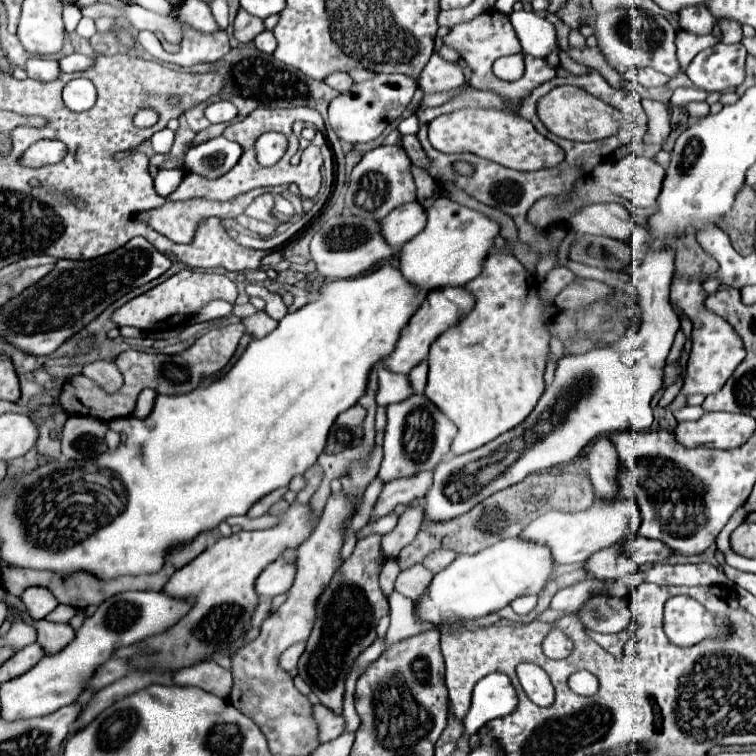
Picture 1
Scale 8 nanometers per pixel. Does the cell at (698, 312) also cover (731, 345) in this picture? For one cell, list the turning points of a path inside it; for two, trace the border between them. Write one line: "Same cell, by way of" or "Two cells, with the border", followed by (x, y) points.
Same cell, by way of (724, 333)

